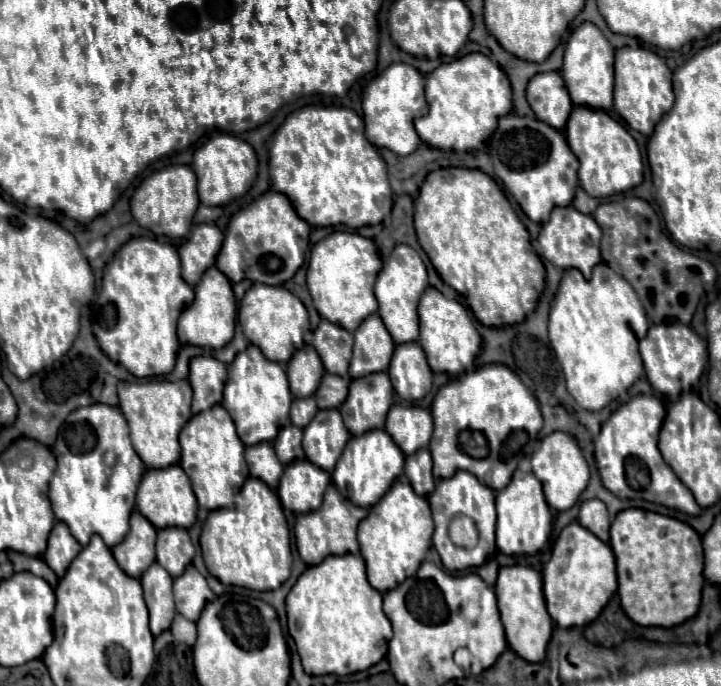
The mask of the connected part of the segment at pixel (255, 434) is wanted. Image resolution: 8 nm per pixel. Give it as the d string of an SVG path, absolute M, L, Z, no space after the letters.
M249 345L233 359L233 363L227 369L229 369L229 379L225 385L221 405L231 413L231 419L235 421L241 441L245 445L273 441L279 429L287 425L289 407L293 401L283 367L275 361L267 361L267 357L263 357L259 347Z

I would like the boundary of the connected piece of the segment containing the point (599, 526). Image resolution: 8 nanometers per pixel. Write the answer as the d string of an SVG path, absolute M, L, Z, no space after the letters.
M589 499L589 501L583 501L581 503L579 523L585 529L589 529L591 533L595 533L601 541L605 541L605 543L609 541L609 525L611 525L611 519L609 519L607 507L599 499Z

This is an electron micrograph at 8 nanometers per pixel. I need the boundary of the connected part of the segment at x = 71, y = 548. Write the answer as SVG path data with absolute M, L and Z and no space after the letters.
M57 521L55 527L51 529L49 547L45 551L47 565L57 573L57 577L63 577L69 563L77 557L79 551L81 551L79 541L75 541L75 537L67 529L67 525L63 525L63 521Z

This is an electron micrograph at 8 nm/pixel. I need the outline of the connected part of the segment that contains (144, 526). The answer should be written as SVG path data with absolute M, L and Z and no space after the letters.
M135 509L131 513L131 529L127 533L127 537L115 545L113 557L117 559L119 567L139 579L141 573L155 561L155 537L157 537L157 529Z

